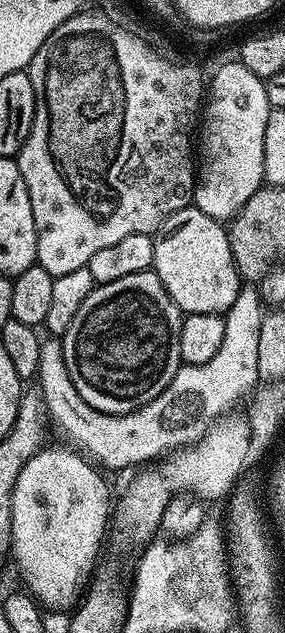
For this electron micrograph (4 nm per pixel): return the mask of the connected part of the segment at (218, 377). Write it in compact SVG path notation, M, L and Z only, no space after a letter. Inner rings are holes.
M245 279L239 284L236 301L224 313L224 338L212 360L206 361L204 365L182 364L168 387L158 397L153 398L148 405L140 406L126 415L108 415L92 409L80 397L80 393L76 391L76 387L72 383L71 374L68 373L68 367L64 364L61 338L43 338L37 365L36 387L49 418L51 415L74 440L100 459L101 466L106 465L110 469L124 469L148 461L168 449L172 451L196 441L206 429L208 422L220 417L228 409L226 408L228 405L232 404L240 395L253 390L258 382L257 346L260 343L260 321L264 314L258 284L259 282L255 279Z

